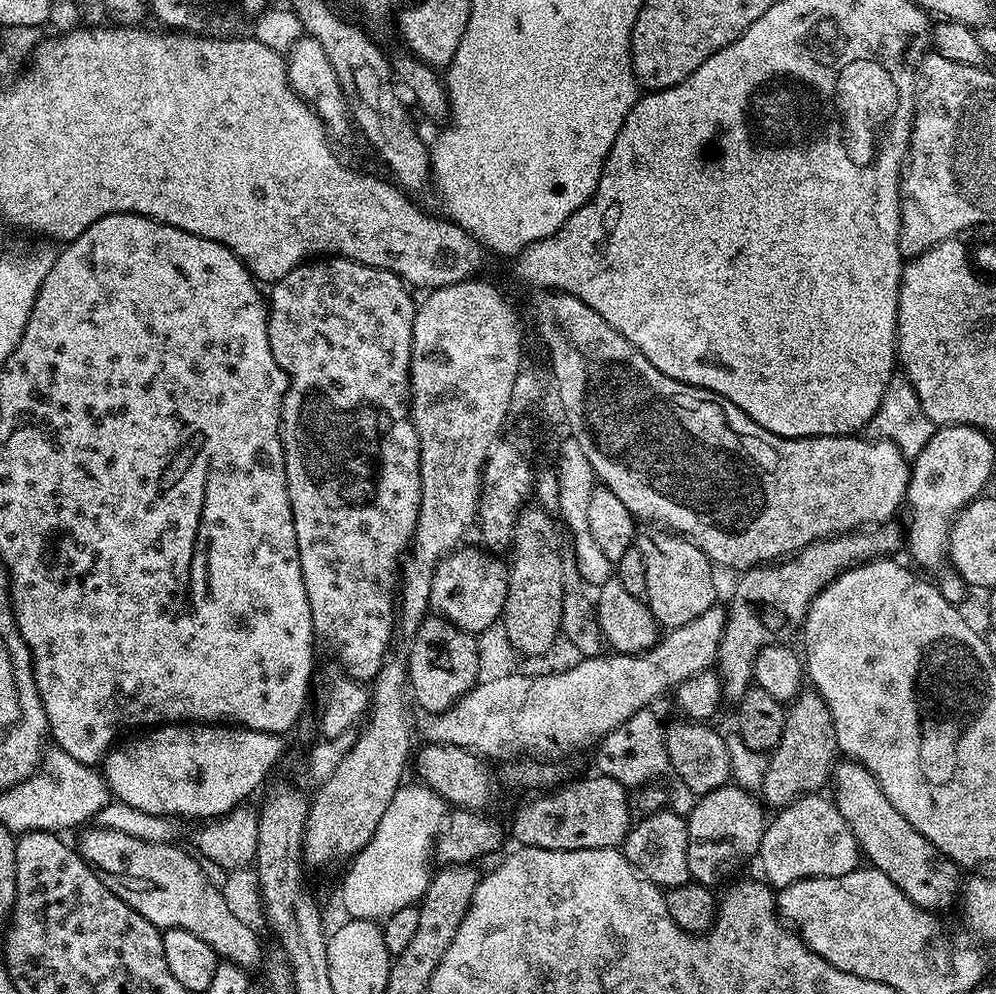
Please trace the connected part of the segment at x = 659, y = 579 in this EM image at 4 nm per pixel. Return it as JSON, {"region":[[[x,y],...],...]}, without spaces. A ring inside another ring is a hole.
{"region":[[[660,526],[641,527],[638,536],[638,547],[642,558],[646,562],[646,590],[644,596],[648,609],[652,612],[657,625],[668,630],[684,626],[686,622],[693,621],[694,618],[705,613],[706,610],[710,610],[717,603],[716,580],[712,577],[714,565],[701,548],[691,544],[683,536],[671,530],[665,530]]]}

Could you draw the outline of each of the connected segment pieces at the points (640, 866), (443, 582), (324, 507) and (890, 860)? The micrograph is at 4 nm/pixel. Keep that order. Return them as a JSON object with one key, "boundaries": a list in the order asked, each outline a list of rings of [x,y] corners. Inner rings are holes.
{"boundaries":[[[[669,811],[650,812],[643,817],[645,820],[637,819],[632,827],[628,829],[628,837],[624,839],[622,851],[630,863],[639,870],[651,882],[661,890],[677,888],[689,883],[690,877],[687,866],[687,842],[688,822],[683,816]]],[[[461,547],[437,564],[430,582],[431,611],[463,632],[481,634],[501,619],[508,593],[508,568],[495,555],[476,548]]],[[[316,258],[311,262],[302,263],[294,270],[290,270],[290,274],[286,274],[281,280],[275,281],[271,288],[272,296],[270,292],[266,300],[268,306],[268,341],[270,342],[270,350],[274,354],[274,362],[278,362],[280,369],[288,375],[288,388],[284,391],[284,401],[280,403],[280,441],[284,451],[286,486],[288,487],[288,497],[292,507],[292,517],[294,518],[294,534],[298,542],[298,554],[302,566],[302,582],[306,586],[306,598],[310,602],[312,630],[319,639],[321,636],[332,647],[337,662],[344,667],[341,668],[343,675],[361,682],[371,682],[376,679],[378,670],[390,651],[390,645],[393,643],[393,641],[391,642],[392,632],[394,636],[394,625],[398,620],[398,573],[402,567],[402,557],[407,553],[412,542],[412,536],[416,533],[418,510],[420,509],[420,447],[418,446],[418,434],[414,430],[410,419],[410,393],[408,391],[408,375],[410,374],[410,362],[412,361],[412,331],[414,330],[417,301],[412,300],[411,294],[413,295],[413,293],[410,291],[409,285],[405,284],[399,276],[395,276],[390,270],[366,266],[343,258]]],[[[847,758],[837,763],[830,781],[831,787],[836,787],[834,801],[842,818],[849,824],[849,830],[860,844],[863,859],[871,867],[877,868],[898,890],[920,908],[933,914],[941,914],[952,903],[957,903],[962,892],[961,869],[948,856],[941,856],[935,846],[902,814],[898,814],[894,802],[886,798],[882,786],[878,786],[878,778],[870,774],[859,762]]]]}

